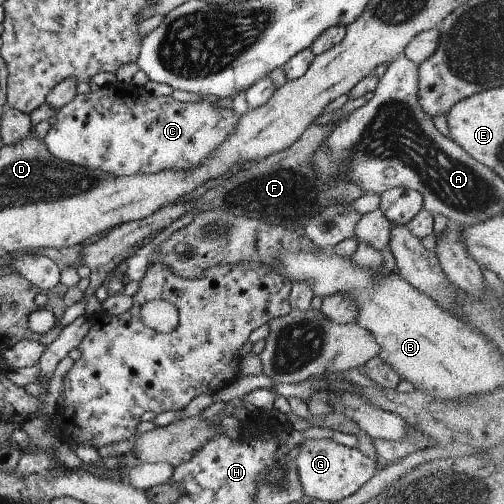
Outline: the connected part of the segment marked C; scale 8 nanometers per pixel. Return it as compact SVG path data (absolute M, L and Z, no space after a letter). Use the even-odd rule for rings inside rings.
M114 81L105 86L102 86L98 91L85 94L76 94L74 98L55 113L55 122L50 126L44 135L44 144L46 149L56 159L63 162L74 164L75 166L82 166L83 168L90 168L93 170L101 170L113 176L131 176L132 174L155 174L159 170L187 170L187 168L195 168L199 164L205 162L205 158L233 132L233 125L239 122L242 114L234 113L231 108L219 108L212 106L211 102L206 100L199 100L196 102L181 102L173 99L171 96L154 96L146 91L142 86L133 85L133 83L121 83Z

